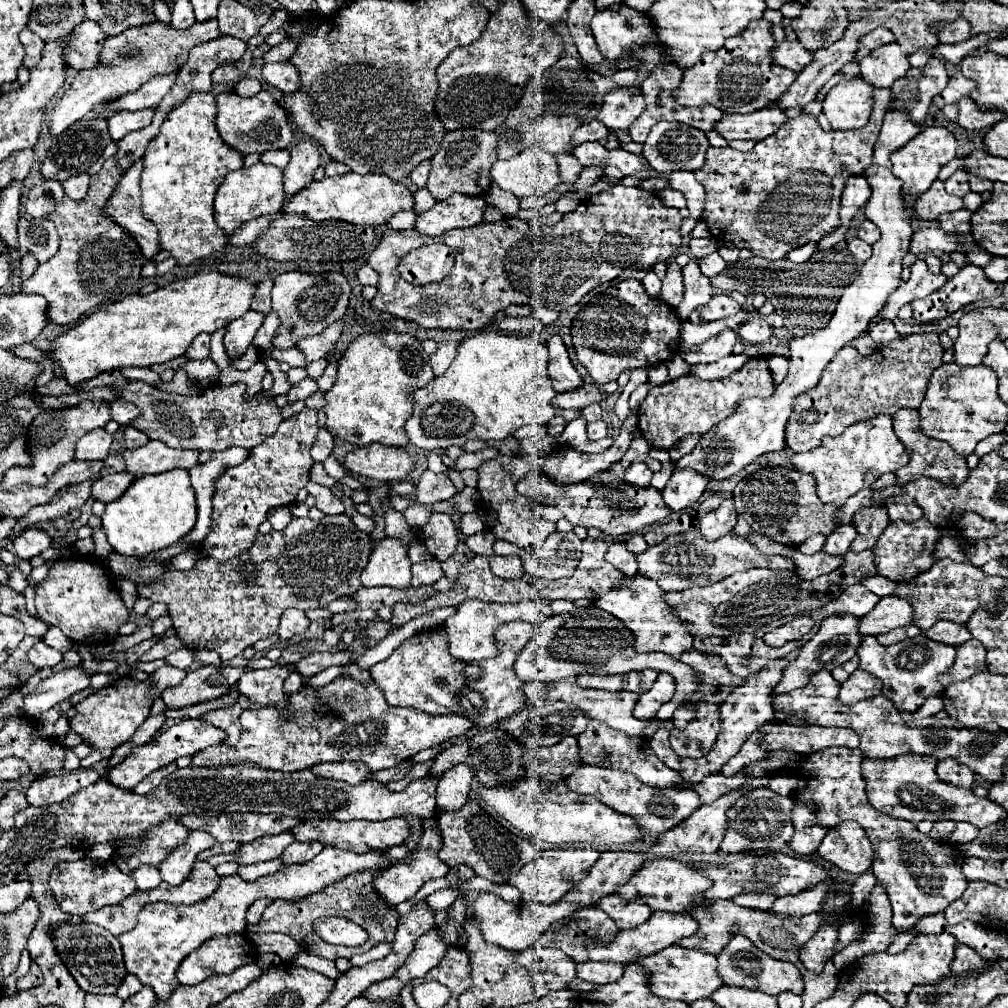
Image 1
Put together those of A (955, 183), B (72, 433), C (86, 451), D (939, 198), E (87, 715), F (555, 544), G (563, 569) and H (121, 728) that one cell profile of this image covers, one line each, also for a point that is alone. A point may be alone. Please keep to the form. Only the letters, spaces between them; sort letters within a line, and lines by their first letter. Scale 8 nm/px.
A
B
C
D
E H
F G

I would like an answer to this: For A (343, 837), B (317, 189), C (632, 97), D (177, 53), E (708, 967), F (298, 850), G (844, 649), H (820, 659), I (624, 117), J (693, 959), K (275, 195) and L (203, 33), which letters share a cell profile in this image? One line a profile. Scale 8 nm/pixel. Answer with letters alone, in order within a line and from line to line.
A
B
C I
D L
E J
F
G H
K

